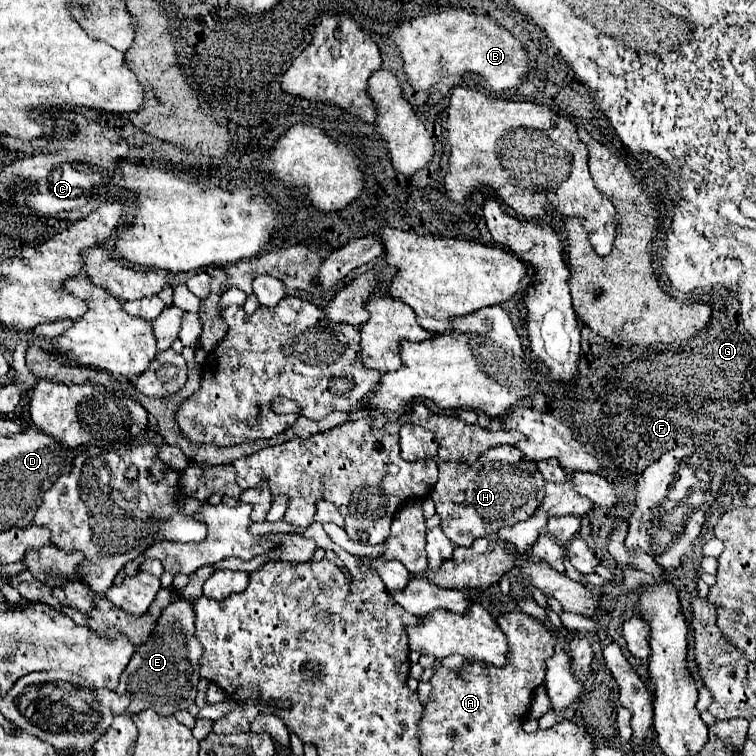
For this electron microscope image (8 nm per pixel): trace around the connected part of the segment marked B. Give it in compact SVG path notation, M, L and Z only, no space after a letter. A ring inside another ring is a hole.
M461 6L405 22L391 32L391 40L401 50L403 70L415 90L427 90L447 74L469 72L487 80L495 92L501 92L517 88L529 74L531 58L521 40L493 18L473 14Z

